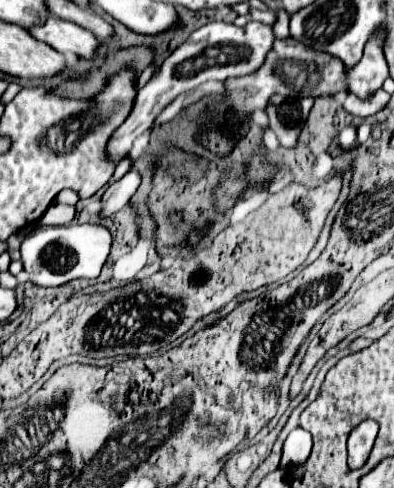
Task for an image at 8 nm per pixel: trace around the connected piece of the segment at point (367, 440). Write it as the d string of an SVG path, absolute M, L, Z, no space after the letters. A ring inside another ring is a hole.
M363 420L361 424L357 424L349 438L347 438L347 464L349 468L361 468L367 458L369 458L369 452L373 448L373 442L377 438L377 422L373 420Z

